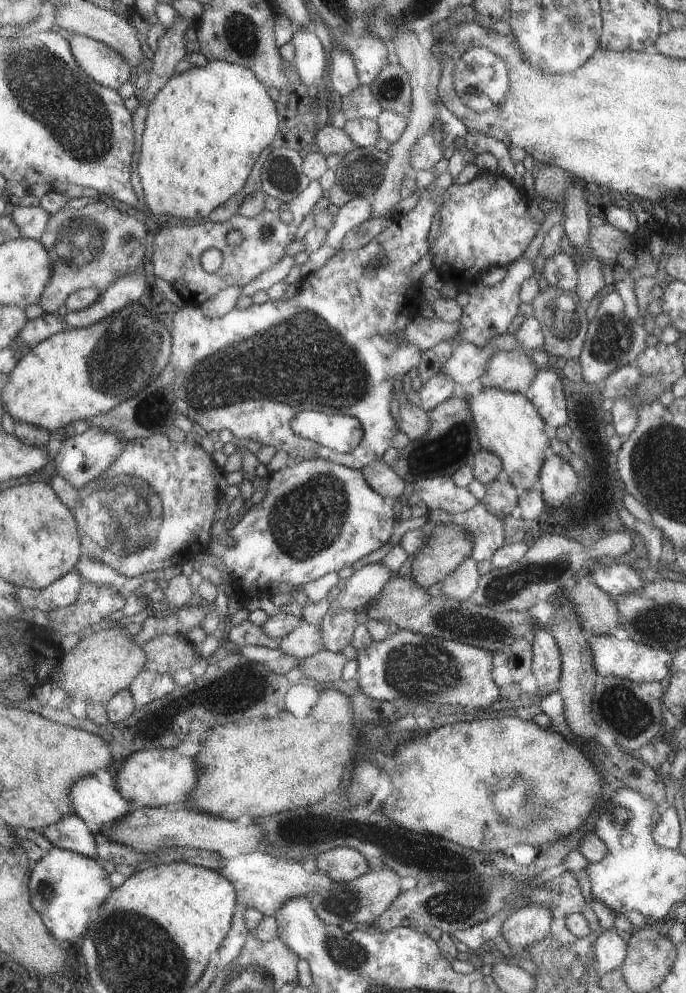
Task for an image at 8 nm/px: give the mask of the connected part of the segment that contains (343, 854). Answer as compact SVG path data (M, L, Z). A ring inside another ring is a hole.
M337 847L318 857L318 867L335 882L359 878L371 870L365 855L351 847Z

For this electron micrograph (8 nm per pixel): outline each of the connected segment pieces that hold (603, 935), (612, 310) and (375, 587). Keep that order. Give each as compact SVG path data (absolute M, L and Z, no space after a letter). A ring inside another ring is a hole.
M615 928L600 930L595 943L597 970L599 974L607 974L625 962L628 953L628 942L625 942Z
M612 292L602 298L593 319L588 323L586 345L579 358L583 380L595 384L607 380L622 366L635 364L637 357L647 349L649 332L640 320L629 318L625 314L623 298Z
M383 563L364 566L347 579L347 586L331 602L334 611L366 609L371 600L378 598L385 585L395 576Z

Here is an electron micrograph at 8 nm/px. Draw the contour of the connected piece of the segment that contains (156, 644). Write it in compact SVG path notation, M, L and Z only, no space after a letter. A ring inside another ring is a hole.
M160 634L142 644L148 654L147 669L159 674L175 674L181 668L191 668L201 658L197 657L193 644L180 635Z

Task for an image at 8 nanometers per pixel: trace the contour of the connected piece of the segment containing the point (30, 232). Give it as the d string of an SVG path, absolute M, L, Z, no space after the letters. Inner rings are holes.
M12 203L7 212L17 223L24 239L38 239L48 229L51 218L50 212L40 205L30 207Z

